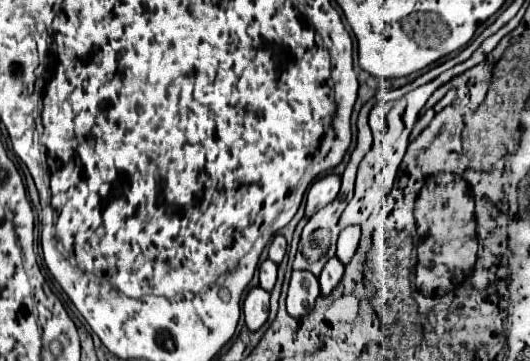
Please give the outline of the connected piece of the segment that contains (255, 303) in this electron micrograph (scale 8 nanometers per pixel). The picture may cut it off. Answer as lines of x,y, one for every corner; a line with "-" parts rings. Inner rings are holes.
252,287
244,299
242,311
246,315
246,325
250,331
260,329
266,319
268,319
268,301
270,301
270,293
264,291
262,287

